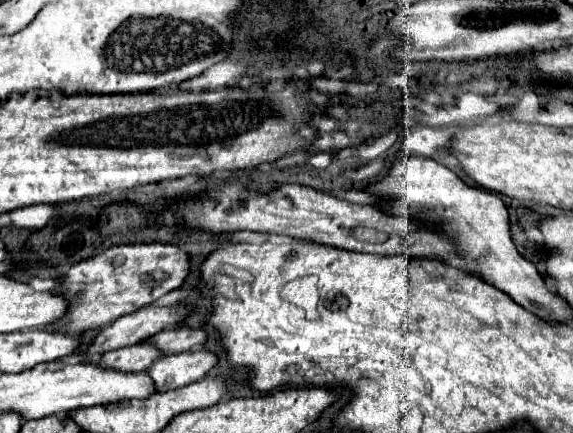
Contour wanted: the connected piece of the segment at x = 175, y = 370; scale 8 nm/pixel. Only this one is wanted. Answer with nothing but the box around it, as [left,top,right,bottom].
[147,351,217,391]

